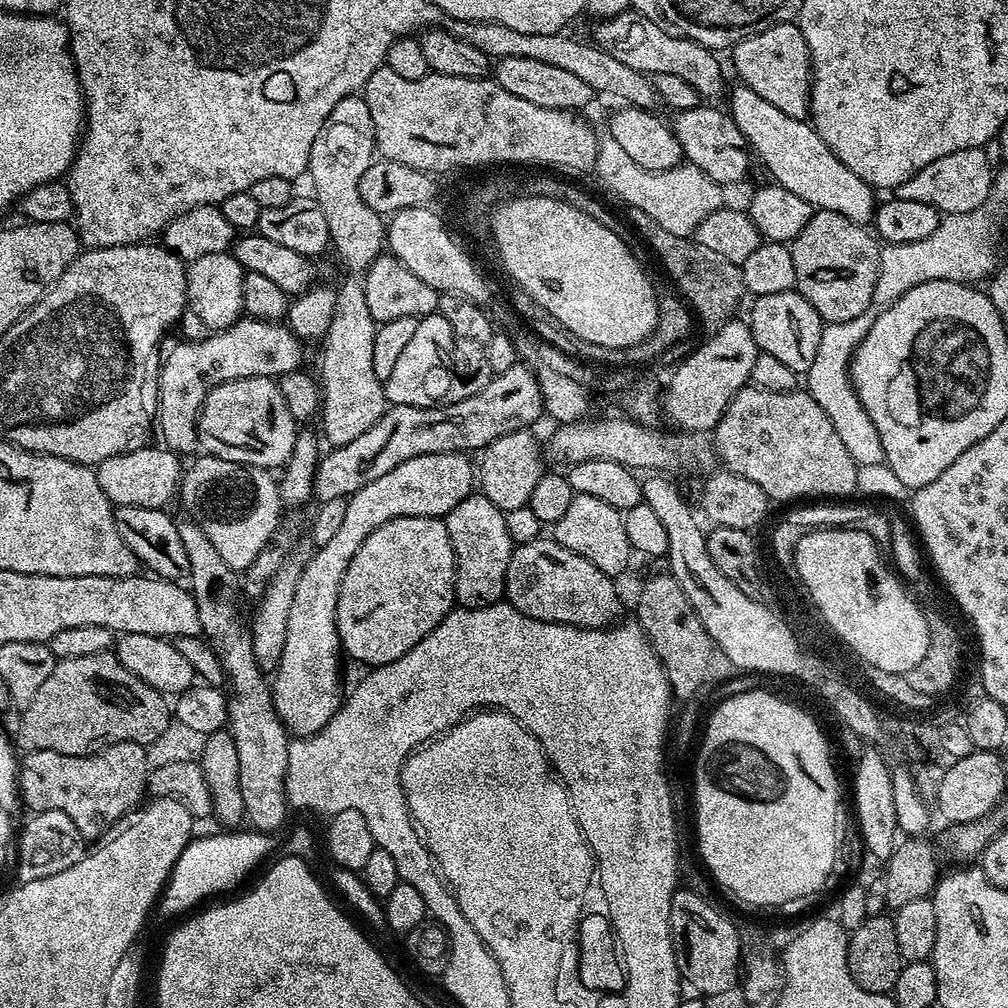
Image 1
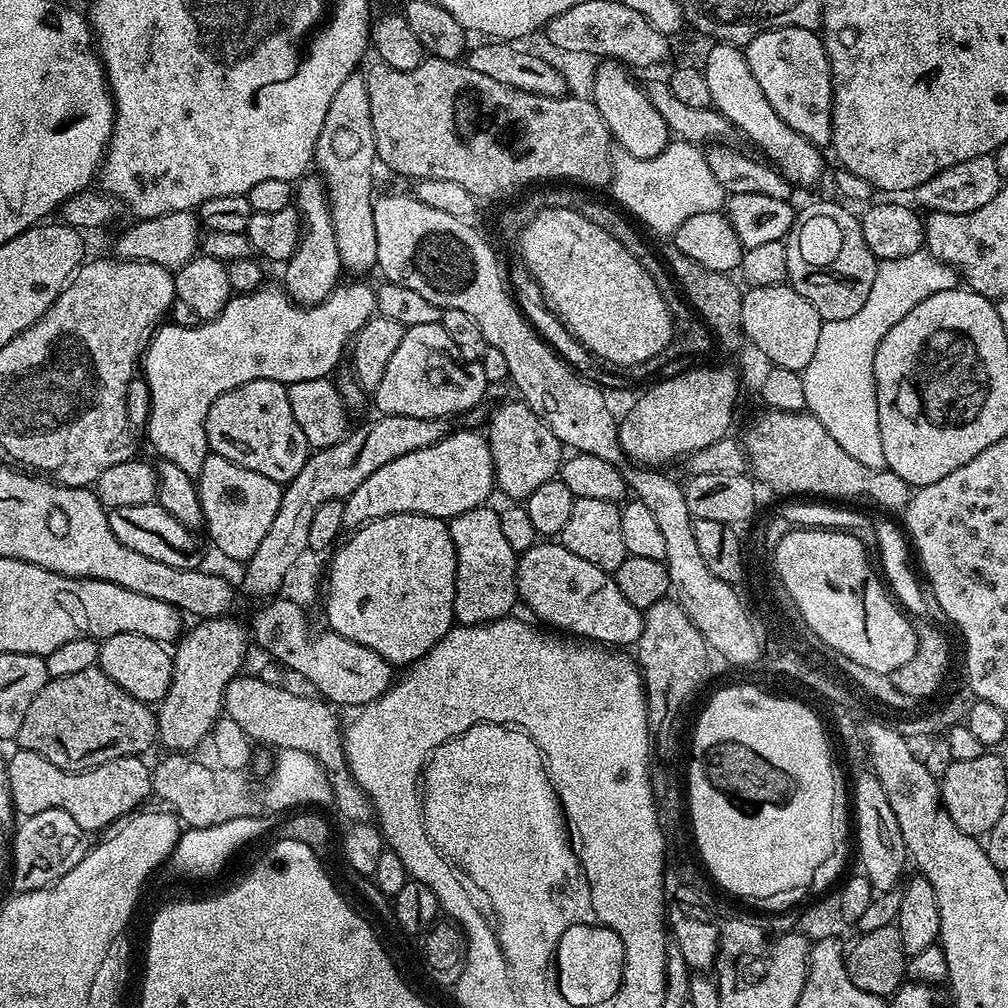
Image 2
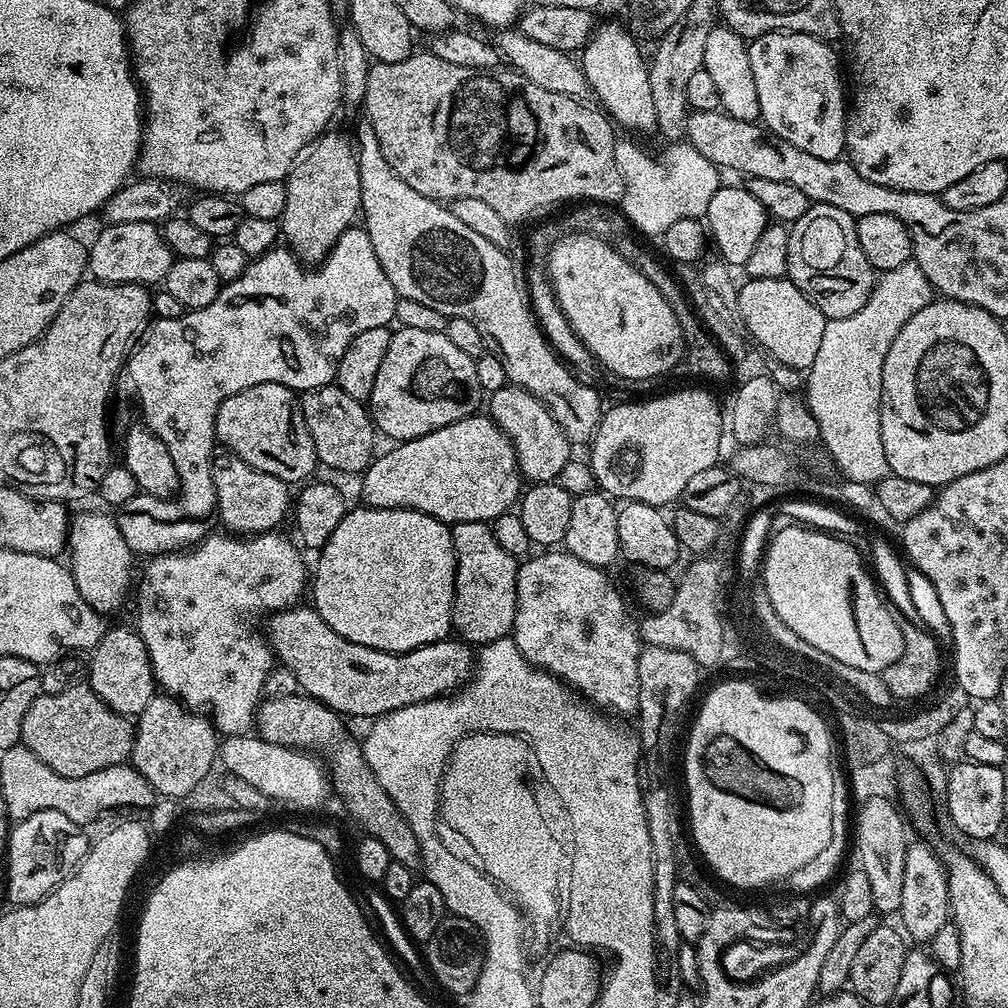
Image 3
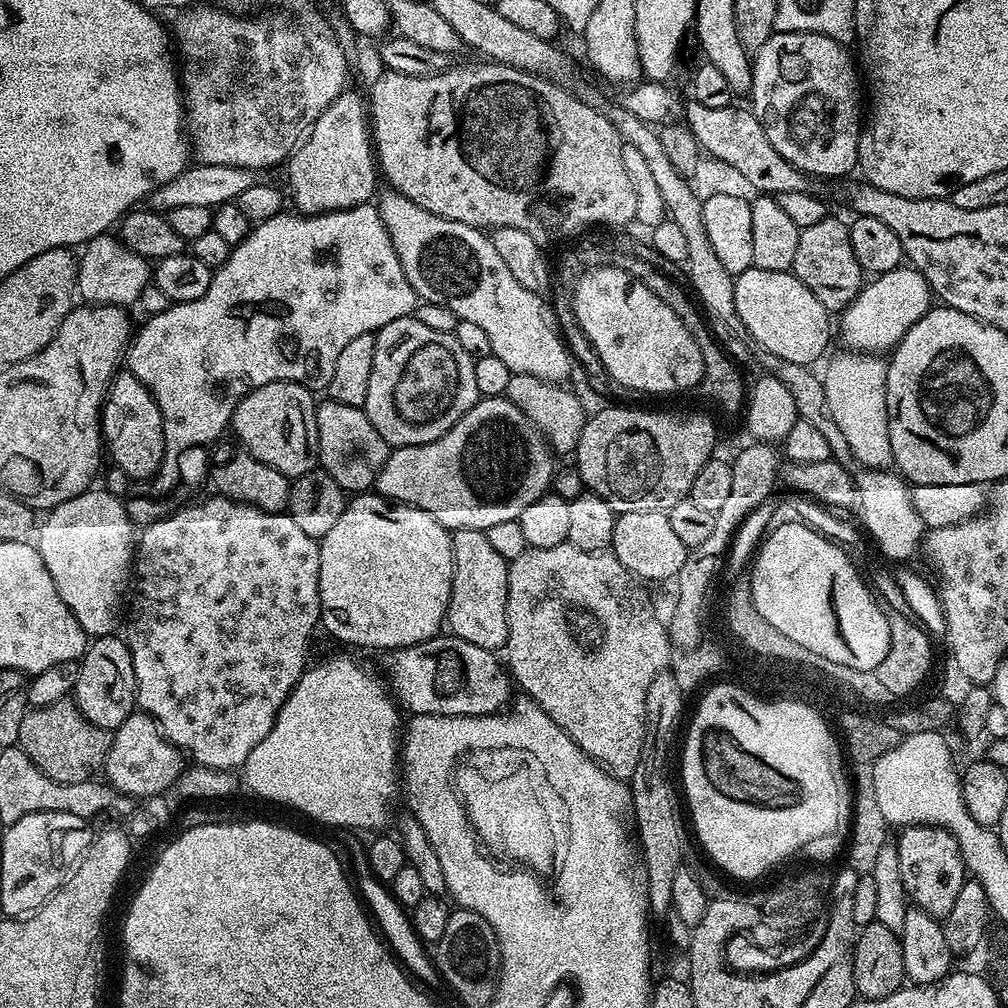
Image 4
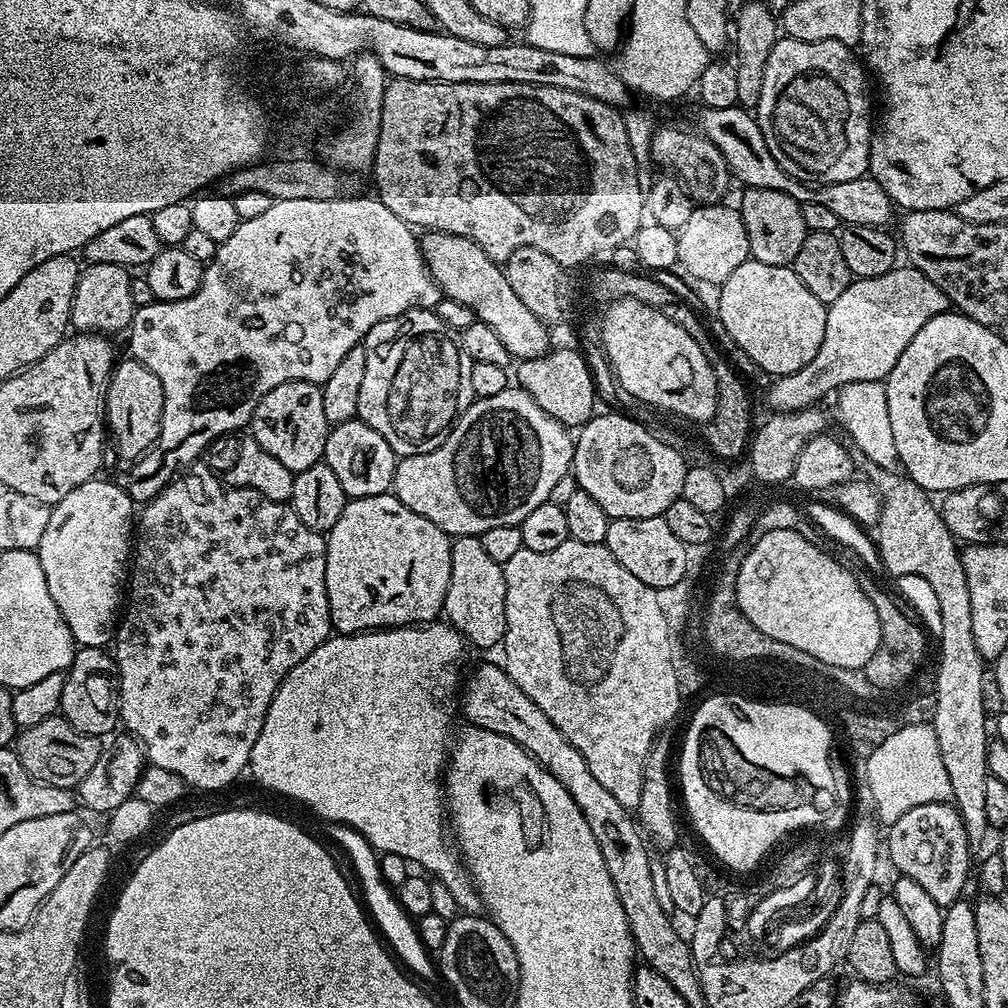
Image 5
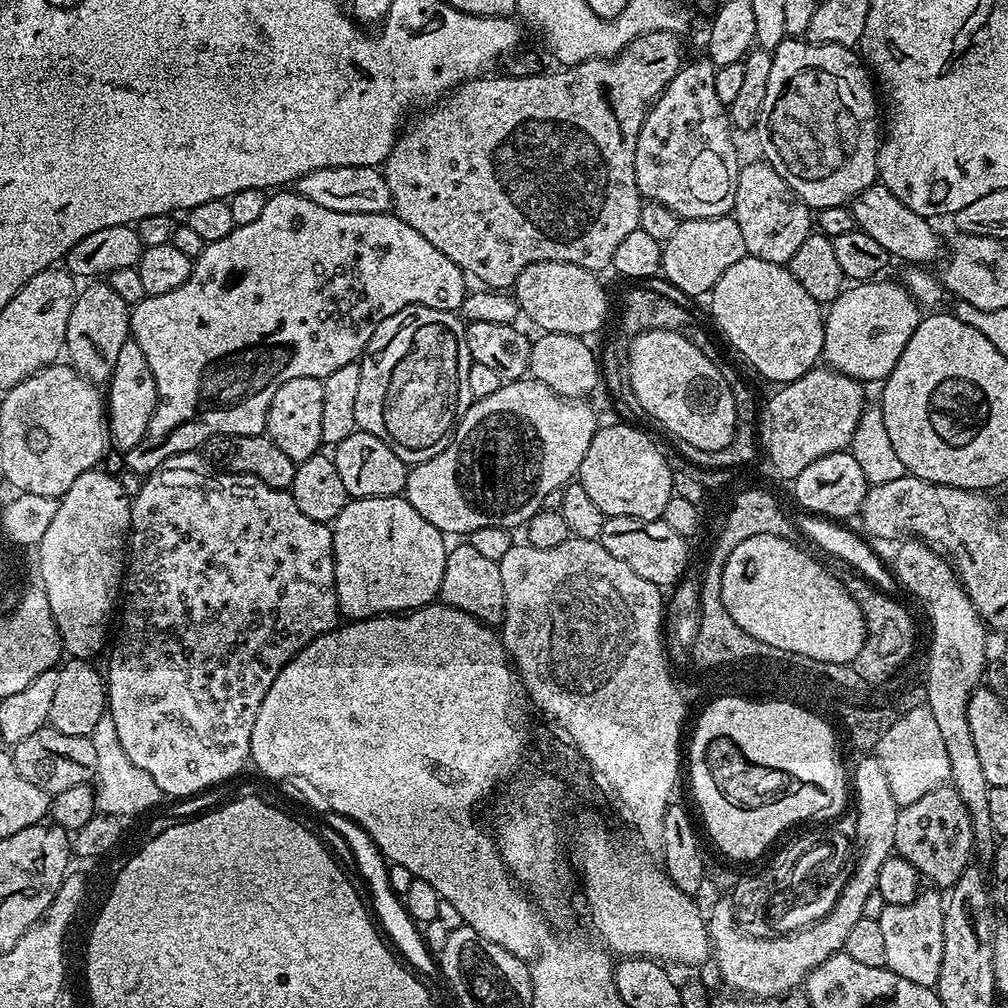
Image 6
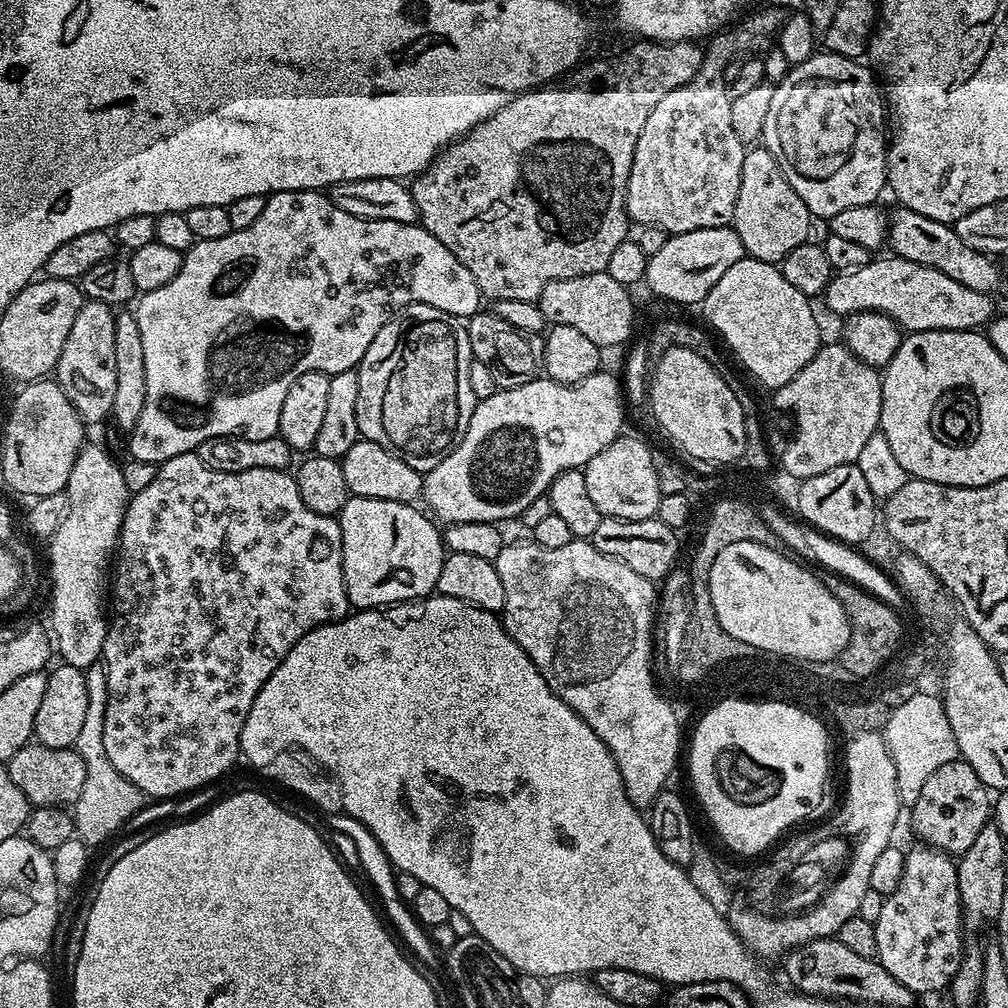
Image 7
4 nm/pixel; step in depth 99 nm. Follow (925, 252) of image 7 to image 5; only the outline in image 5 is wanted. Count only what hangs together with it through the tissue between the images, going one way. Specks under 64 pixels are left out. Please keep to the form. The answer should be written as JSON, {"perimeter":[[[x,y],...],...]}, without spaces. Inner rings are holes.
{"perimeter":[[[739,106],[726,110],[701,107],[699,111],[699,131],[703,132],[710,142],[714,142],[718,150],[722,150],[722,158],[726,158],[729,173],[735,179],[737,176],[742,182],[741,185],[766,190],[782,190],[790,194],[790,198],[800,201],[801,205],[819,202],[822,206],[827,206],[844,226],[853,224],[884,228],[891,222],[892,212],[894,213],[892,200],[870,174],[859,176],[850,182],[813,186],[803,179],[786,174],[786,170],[782,170],[778,162],[774,162],[774,154],[770,154],[770,146],[766,146],[766,138],[760,133],[760,124],[749,109]]]}

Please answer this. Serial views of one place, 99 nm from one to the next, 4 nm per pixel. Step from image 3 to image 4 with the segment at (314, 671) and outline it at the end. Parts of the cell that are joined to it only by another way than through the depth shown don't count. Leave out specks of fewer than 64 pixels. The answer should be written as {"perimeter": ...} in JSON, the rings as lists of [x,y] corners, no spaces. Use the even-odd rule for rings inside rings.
{"perimeter":[[[441,634],[413,648],[397,648],[385,656],[388,656],[384,660],[384,668],[388,671],[387,687],[395,703],[412,716],[495,716],[509,707],[510,678],[505,665],[496,661],[496,652],[482,650],[482,646],[473,646],[451,634]]]}

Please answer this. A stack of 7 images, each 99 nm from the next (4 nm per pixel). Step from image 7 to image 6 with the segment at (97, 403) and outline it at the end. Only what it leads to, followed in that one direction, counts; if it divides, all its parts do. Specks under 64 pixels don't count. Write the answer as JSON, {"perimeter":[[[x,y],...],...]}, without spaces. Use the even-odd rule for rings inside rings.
{"perimeter":[[[88,282],[76,293],[76,301],[70,310],[70,322],[66,322],[67,363],[76,369],[79,376],[91,380],[93,384],[103,385],[118,362],[118,350],[122,342],[130,338],[130,306],[115,293],[108,282]]]}

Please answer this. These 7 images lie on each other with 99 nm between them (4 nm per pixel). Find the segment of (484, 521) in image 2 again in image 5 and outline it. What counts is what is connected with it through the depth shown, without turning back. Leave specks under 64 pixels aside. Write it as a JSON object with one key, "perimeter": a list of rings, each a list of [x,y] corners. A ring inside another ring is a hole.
{"perimeter":[[[458,536],[452,540],[450,586],[446,590],[443,615],[459,630],[469,645],[492,648],[503,645],[506,634],[506,578],[504,565],[494,562],[478,536]]]}

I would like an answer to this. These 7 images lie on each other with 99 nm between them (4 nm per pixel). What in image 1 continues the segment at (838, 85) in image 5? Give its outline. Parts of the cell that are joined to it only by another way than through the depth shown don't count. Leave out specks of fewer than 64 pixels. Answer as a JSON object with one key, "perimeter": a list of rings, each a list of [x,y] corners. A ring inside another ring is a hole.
{"perimeter":[[[799,23],[770,26],[738,42],[731,49],[730,55],[740,75],[739,83],[754,90],[758,98],[770,102],[770,106],[778,106],[778,110],[782,110],[782,114],[790,114],[790,118],[802,120],[809,115],[812,102],[812,59]]]}

